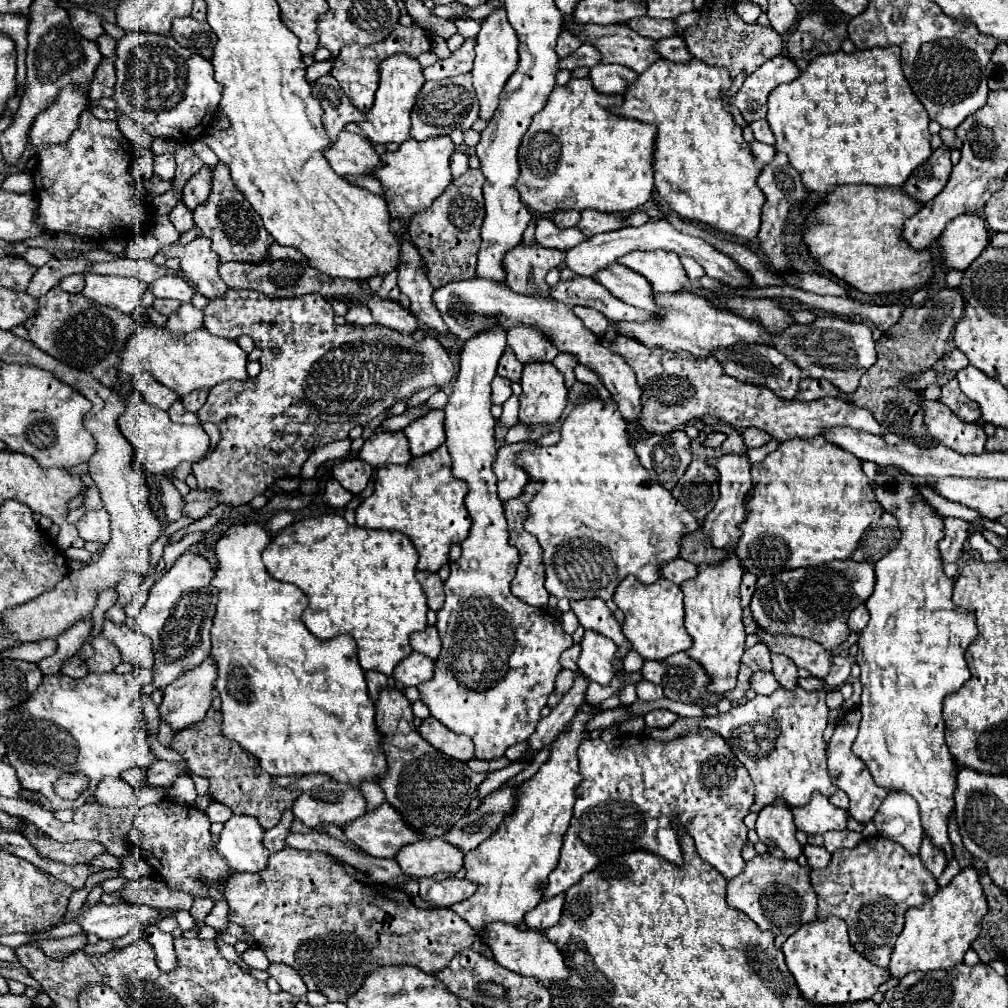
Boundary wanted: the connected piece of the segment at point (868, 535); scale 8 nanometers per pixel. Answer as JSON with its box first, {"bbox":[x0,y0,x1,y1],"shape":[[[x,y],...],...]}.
{"bbox":[853,512,901,564],"shape":[[[883,512],[883,516],[869,526],[869,530],[861,538],[861,548],[853,552],[853,560],[865,560],[875,564],[879,558],[889,554],[901,540],[901,530],[897,518],[891,512]]]}

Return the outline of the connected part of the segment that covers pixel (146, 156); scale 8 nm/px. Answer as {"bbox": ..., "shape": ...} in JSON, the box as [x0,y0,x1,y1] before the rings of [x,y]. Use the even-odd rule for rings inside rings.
{"bbox":[133,150,155,180],"shape":[[[145,150],[141,158],[133,164],[133,176],[137,180],[149,180],[153,176],[153,158],[155,154],[151,150]]]}

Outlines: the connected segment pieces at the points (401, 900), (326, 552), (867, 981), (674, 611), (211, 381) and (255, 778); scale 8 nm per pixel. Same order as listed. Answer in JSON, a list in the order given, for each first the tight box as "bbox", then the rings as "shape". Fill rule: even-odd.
[{"bbox":[225,848,477,1002],"shape":[[[291,848],[273,852],[261,872],[233,874],[225,884],[225,900],[229,902],[229,920],[243,926],[271,962],[281,960],[295,968],[307,984],[307,990],[325,994],[329,1002],[345,1002],[351,998],[365,978],[381,966],[417,966],[433,974],[477,940],[471,926],[455,916],[451,908],[421,910],[403,890],[355,880],[341,864],[333,864],[325,852],[301,852]]]},{"bbox":[263,514,427,676],"shape":[[[337,514],[305,518],[283,528],[271,540],[271,544],[263,550],[263,562],[275,580],[295,584],[307,594],[309,606],[303,612],[303,622],[311,634],[321,640],[329,640],[337,634],[349,634],[355,638],[357,658],[363,670],[377,670],[391,676],[397,662],[413,652],[409,642],[411,632],[427,626],[427,596],[423,586],[415,580],[417,552],[409,536],[401,532],[363,530],[347,524],[347,520]]]},{"bbox":[783,916,889,1004],"shape":[[[837,916],[825,920],[817,918],[803,924],[785,940],[783,954],[799,990],[813,1004],[845,1004],[865,1000],[877,992],[879,984],[889,980],[887,968],[879,968],[873,962],[867,962],[863,954],[855,952],[847,936],[847,924]]]},{"bbox":[613,576,691,660],"shape":[[[627,576],[615,590],[613,602],[625,614],[623,634],[633,650],[645,660],[665,660],[667,656],[691,648],[691,636],[685,630],[683,592],[677,584],[661,578],[655,584],[641,584],[635,576]]]},{"bbox":[119,326,247,398],"shape":[[[143,326],[139,328],[127,346],[121,352],[119,372],[127,372],[137,376],[139,372],[149,372],[159,380],[163,386],[177,392],[181,398],[193,390],[211,390],[213,386],[227,382],[227,380],[247,380],[247,354],[235,340],[217,338],[205,328],[199,332],[191,332],[183,338],[175,338],[161,328]]]},{"bbox":[169,708,301,830],"shape":[[[213,708],[207,710],[201,722],[173,732],[173,742],[169,748],[181,754],[191,764],[189,770],[193,774],[205,776],[211,782],[209,794],[213,796],[213,800],[229,806],[233,814],[255,816],[265,830],[273,828],[279,822],[281,812],[285,808],[291,808],[295,798],[301,794],[301,792],[291,792],[287,788],[279,788],[277,784],[273,784],[271,776],[259,768],[259,762],[255,758],[253,758],[253,766],[245,766],[247,756],[241,752],[241,748],[235,742],[223,736],[221,712]]]}]

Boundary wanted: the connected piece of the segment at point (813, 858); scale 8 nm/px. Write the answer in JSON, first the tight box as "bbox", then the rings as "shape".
{"bbox":[803,844,831,868],"shape":[[[807,844],[805,848],[803,848],[803,852],[805,852],[805,856],[807,856],[807,862],[809,862],[809,866],[811,868],[827,868],[829,866],[829,860],[831,860],[831,854],[821,846],[811,846],[811,844]]]}

